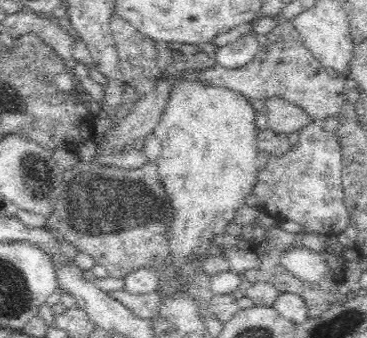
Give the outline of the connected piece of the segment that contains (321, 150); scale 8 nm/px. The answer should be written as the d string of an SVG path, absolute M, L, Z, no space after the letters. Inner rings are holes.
M312 120L298 131L298 136L297 145L290 147L289 151L269 156L251 193L261 212L280 221L295 221L307 234L337 236L350 222L342 190L339 138L335 131L323 128L323 120Z

